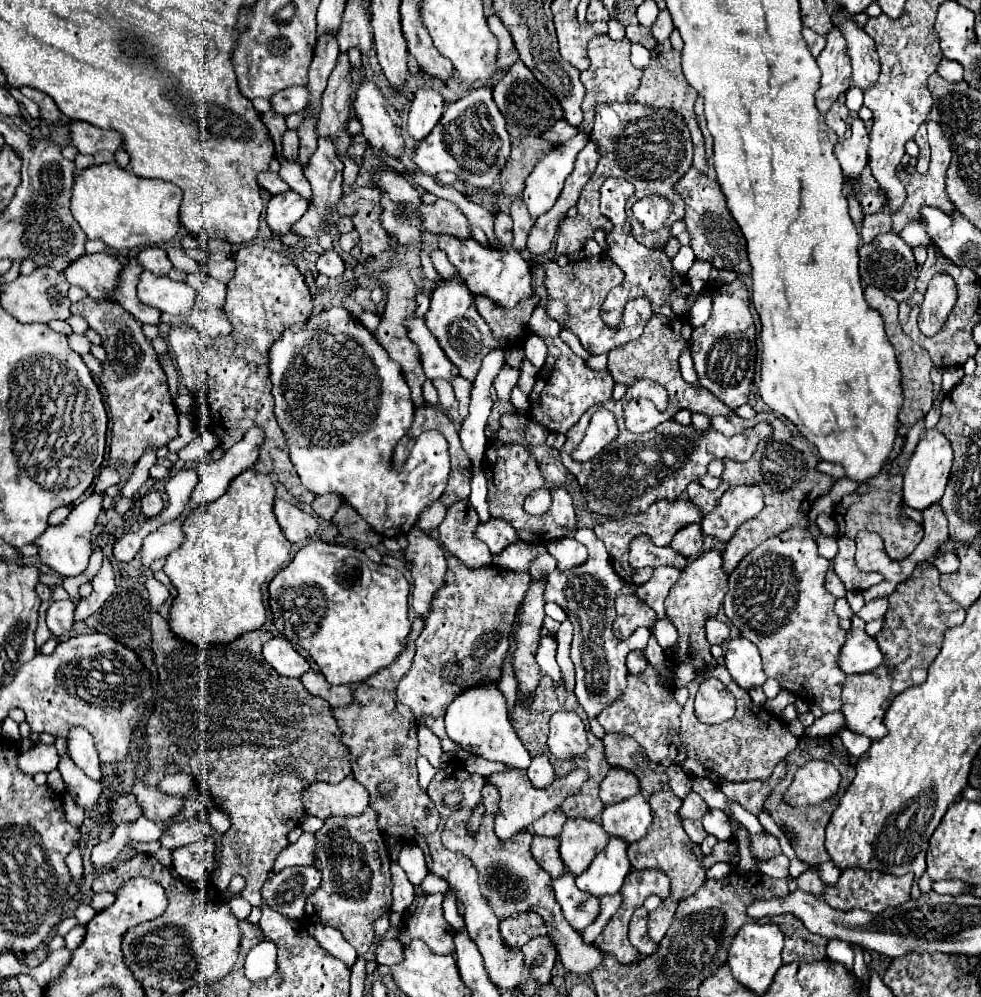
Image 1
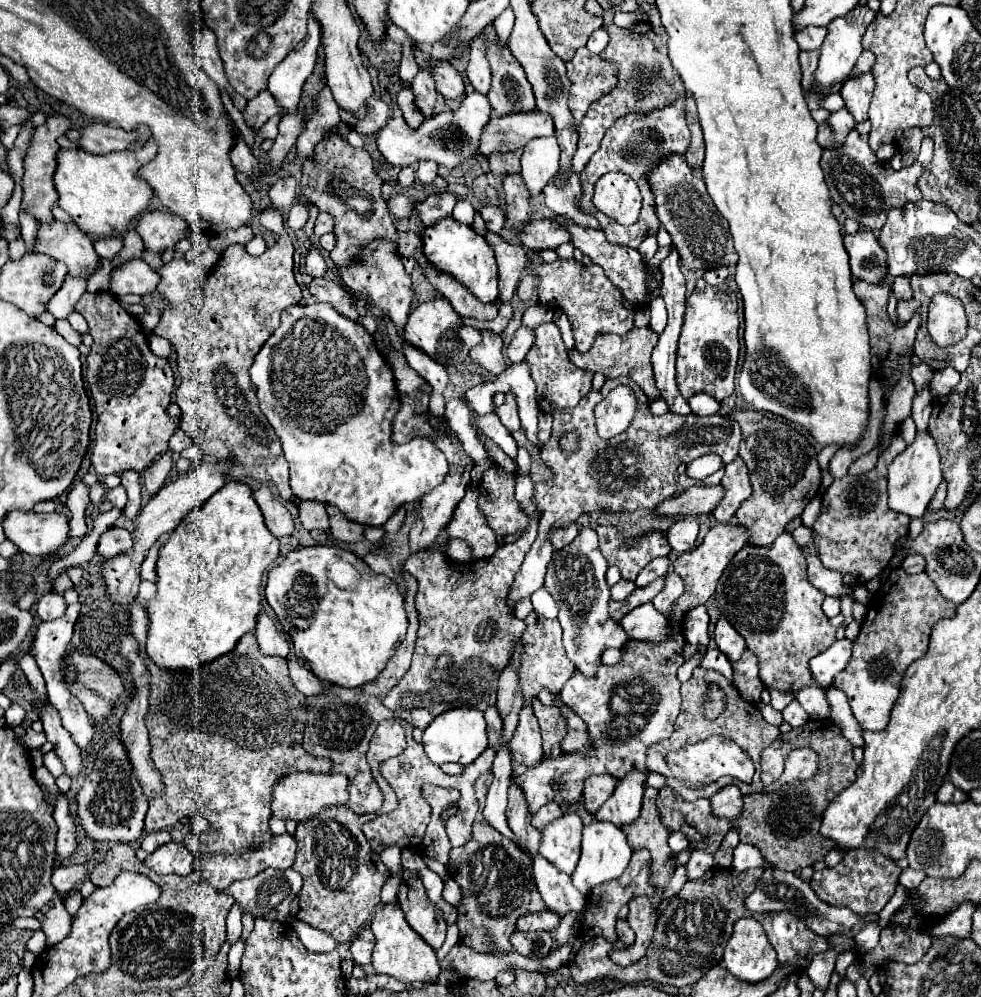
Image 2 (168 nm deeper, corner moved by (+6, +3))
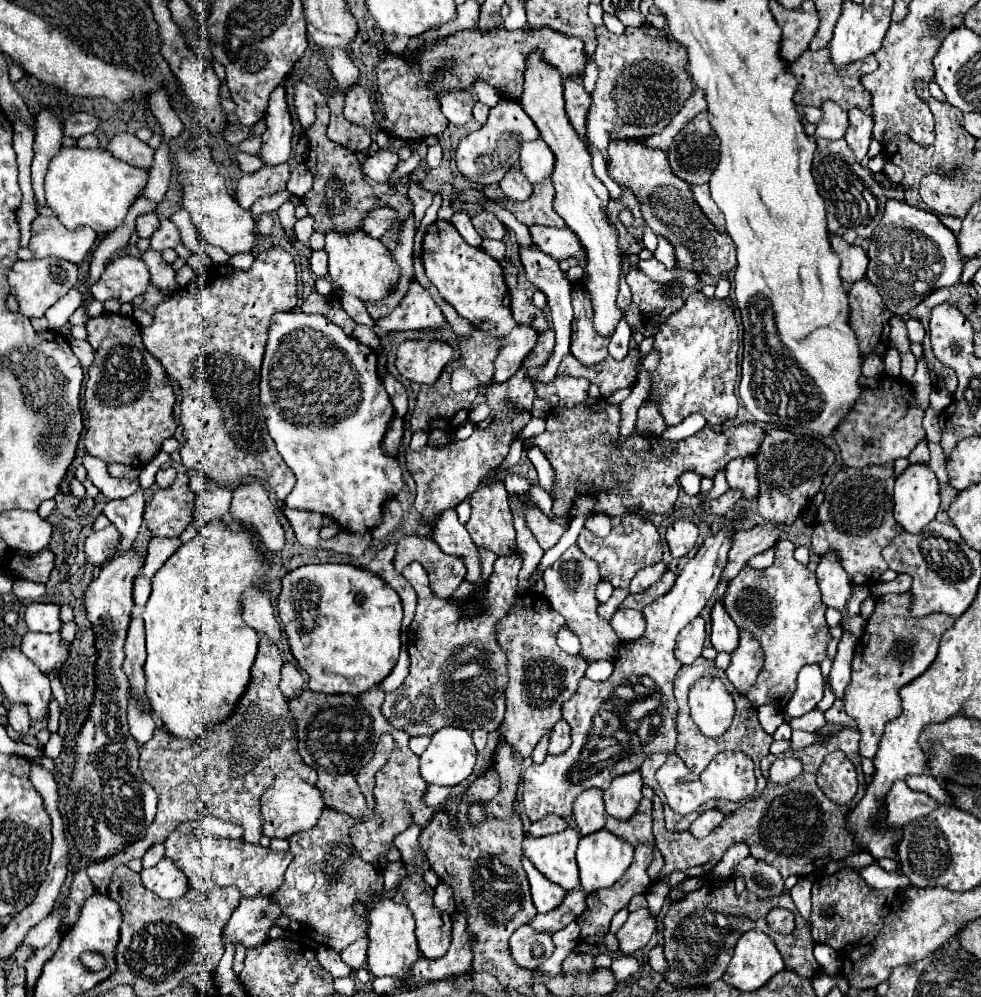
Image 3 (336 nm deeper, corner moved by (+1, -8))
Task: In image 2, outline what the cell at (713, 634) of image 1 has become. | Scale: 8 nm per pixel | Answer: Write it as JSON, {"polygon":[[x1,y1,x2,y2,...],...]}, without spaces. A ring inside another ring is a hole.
{"polygon":[[698,605,696,609,688,611,688,615,684,615,682,635,690,645,708,645,710,641,708,623,710,623,710,617,706,613,706,607]]}

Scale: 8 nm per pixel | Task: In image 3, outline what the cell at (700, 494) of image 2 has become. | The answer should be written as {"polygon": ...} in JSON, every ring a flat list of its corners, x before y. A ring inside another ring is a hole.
{"polygon":[[729,488,725,494,721,494,719,500,711,500,711,506,707,506,707,510,715,516,725,516,741,498,741,490,733,490]]}

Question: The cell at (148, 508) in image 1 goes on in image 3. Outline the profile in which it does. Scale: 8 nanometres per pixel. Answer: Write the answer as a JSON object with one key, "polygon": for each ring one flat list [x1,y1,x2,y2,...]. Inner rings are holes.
{"polygon":[[171,466,161,468,161,470,157,472,157,482,155,482,155,484,157,484,159,488,167,488,169,484,173,484,175,476,177,476,177,470,175,470,175,468,171,468]]}

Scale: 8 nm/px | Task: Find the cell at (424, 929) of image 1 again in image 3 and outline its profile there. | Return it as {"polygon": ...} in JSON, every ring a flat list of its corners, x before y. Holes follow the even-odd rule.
{"polygon":[[411,872,401,880,397,890,403,892,403,904,409,906,409,910,417,920,415,936,421,956,433,960,445,956,451,944,449,914,439,912,433,906,431,894,419,894,419,892,433,892,433,888,423,880,419,872]]}

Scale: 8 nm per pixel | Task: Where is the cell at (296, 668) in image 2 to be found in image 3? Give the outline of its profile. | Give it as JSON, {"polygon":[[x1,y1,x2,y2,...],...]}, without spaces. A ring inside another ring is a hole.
{"polygon":[[285,662,283,668,281,668,279,688,281,688,281,692,283,692,287,698,289,698,289,696,297,696,297,692,303,690,303,676,301,676,301,672,299,672,293,664,289,664,289,662]]}

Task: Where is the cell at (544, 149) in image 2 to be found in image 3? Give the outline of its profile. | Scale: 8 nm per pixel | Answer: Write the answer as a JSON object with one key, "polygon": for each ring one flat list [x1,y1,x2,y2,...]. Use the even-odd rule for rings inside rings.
{"polygon":[[543,140,523,142,519,150,519,164,531,184,541,182,553,172,553,152,543,144]]}

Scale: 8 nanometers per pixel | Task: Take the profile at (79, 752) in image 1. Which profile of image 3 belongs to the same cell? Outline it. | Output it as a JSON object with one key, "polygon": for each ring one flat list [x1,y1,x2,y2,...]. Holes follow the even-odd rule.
{"polygon":[[27,632,21,638,21,650,41,668,41,672,51,670,57,662,61,662,63,658,67,660,69,656,69,646,65,646,65,650,61,648,59,632,57,634]]}

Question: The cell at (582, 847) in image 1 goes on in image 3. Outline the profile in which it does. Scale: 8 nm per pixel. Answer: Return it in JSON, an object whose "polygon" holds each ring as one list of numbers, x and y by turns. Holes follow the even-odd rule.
{"polygon":[[567,828,553,836,525,836,523,854,525,858,551,882,559,884,563,890,579,888,575,848,579,842,579,832]]}

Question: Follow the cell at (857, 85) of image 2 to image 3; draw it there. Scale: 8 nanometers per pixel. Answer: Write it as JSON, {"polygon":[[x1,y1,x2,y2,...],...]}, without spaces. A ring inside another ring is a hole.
{"polygon":[[849,112,845,142,853,150,857,162,861,162,867,154,867,148,871,142,871,130,873,130,873,118,869,112]]}

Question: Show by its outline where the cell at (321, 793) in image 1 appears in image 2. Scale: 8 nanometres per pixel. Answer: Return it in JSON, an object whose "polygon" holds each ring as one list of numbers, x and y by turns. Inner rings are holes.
{"polygon":[[290,773,288,777,280,779,274,785,272,791,272,815,280,817,280,819,296,819,296,821,304,821,310,817,316,817,316,813,320,813,326,807,334,807,334,805,346,805,348,803,348,779,344,775,338,773,328,773,328,775,320,775,320,773]]}

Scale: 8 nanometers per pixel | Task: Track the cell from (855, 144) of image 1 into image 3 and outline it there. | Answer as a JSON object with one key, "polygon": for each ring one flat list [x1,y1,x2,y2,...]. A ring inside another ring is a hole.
{"polygon":[[825,100,821,104,823,120,819,120,815,136,825,138,825,140,839,140,845,136,845,124,847,124,847,114,841,110,835,102]]}

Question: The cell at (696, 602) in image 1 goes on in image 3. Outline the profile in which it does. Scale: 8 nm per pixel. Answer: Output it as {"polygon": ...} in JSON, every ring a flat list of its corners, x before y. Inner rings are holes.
{"polygon":[[777,524,753,526,749,530,737,532,733,538,733,546,729,550,729,562,723,570,723,578,733,580,733,576,737,576,737,572,745,566,749,558,773,548,773,544,779,540,781,534,783,534,783,526]]}

